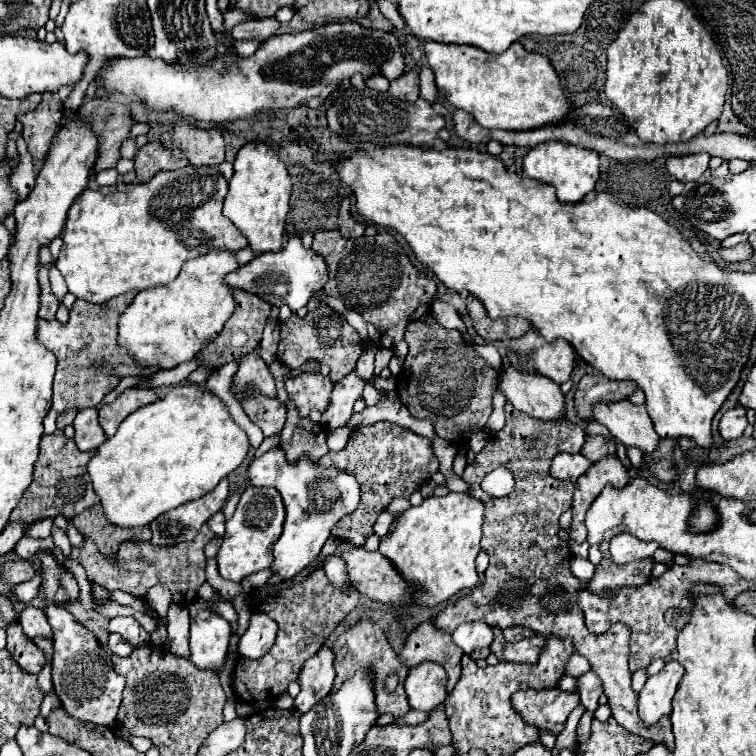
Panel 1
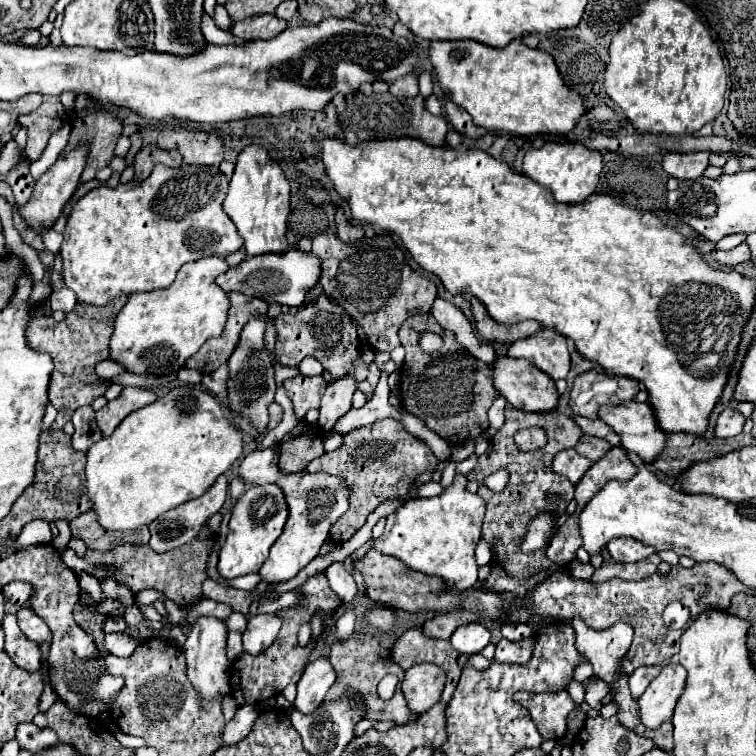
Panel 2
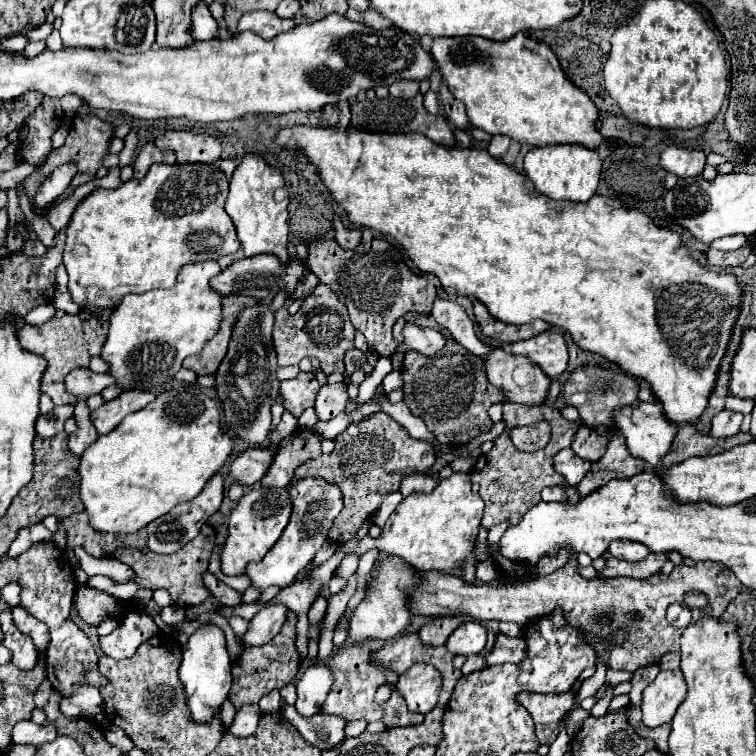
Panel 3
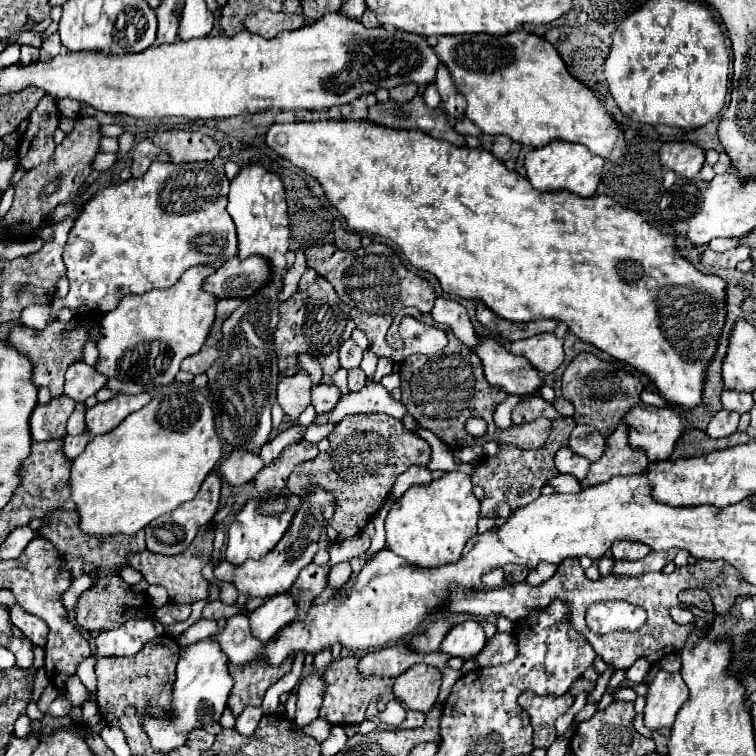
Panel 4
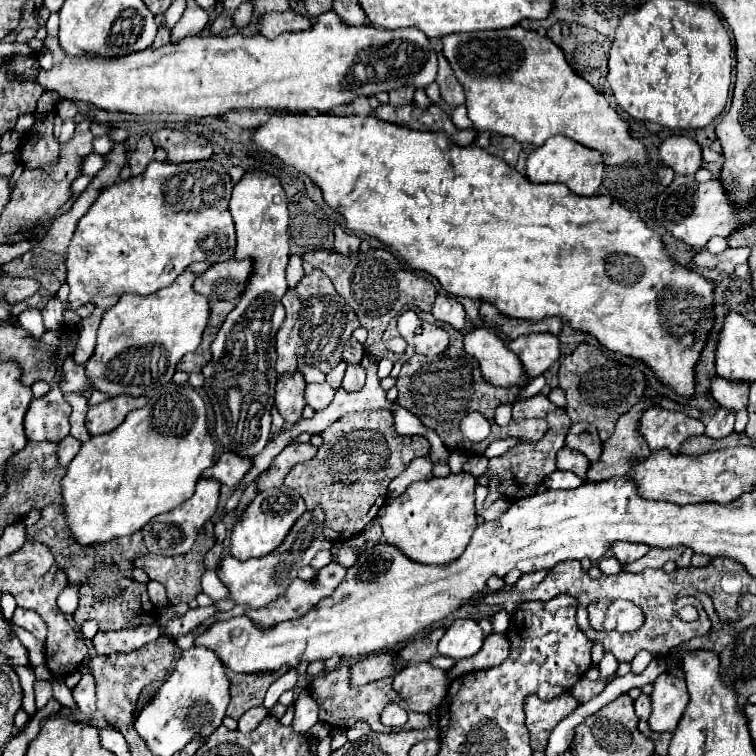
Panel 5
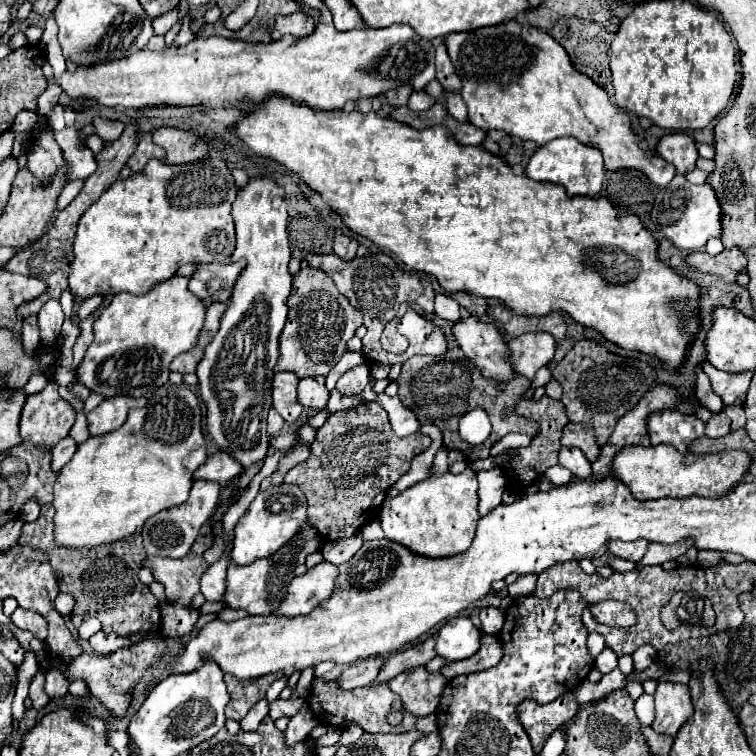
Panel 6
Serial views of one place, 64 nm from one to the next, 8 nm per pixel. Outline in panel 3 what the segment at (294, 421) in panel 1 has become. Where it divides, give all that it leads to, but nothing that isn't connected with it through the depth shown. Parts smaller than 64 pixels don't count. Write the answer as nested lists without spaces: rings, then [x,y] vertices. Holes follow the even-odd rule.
[[[298,428],[292,432],[292,436],[284,438],[280,442],[280,448],[274,456],[274,462],[270,464],[268,472],[260,480],[260,486],[266,488],[286,488],[292,480],[292,474],[296,466],[320,456],[320,438],[316,438],[310,430]]]

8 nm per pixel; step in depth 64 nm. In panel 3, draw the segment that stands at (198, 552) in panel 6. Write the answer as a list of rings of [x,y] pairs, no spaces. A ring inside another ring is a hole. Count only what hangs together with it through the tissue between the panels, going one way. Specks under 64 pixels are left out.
[[[204,524],[200,534],[176,554],[164,556],[164,554],[154,554],[148,548],[142,548],[142,550],[122,548],[120,552],[114,552],[114,558],[128,564],[136,572],[136,582],[142,588],[150,588],[150,590],[166,588],[176,606],[184,606],[184,608],[186,606],[198,606],[210,596],[210,590],[202,582],[202,574],[208,568],[208,560],[210,560],[212,548],[214,548],[214,540],[216,540],[214,528],[210,524]]]

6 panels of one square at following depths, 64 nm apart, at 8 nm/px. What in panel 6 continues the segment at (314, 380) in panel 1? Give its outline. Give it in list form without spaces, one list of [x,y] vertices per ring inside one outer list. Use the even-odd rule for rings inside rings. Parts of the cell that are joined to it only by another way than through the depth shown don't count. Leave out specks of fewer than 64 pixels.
[[[276,372],[272,380],[272,406],[286,422],[296,422],[302,414],[302,406],[296,400],[296,380],[292,372]]]

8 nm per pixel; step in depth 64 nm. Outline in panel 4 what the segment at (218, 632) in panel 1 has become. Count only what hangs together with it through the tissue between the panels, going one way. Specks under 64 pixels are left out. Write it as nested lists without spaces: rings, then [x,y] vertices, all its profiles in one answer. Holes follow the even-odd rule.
[[[210,638],[200,640],[188,648],[182,648],[176,666],[176,680],[172,684],[172,706],[162,716],[146,714],[142,728],[150,738],[156,752],[172,752],[184,746],[188,734],[196,728],[218,726],[222,712],[226,710],[228,694],[232,690],[232,678],[228,674],[228,658],[220,652],[220,646]]]

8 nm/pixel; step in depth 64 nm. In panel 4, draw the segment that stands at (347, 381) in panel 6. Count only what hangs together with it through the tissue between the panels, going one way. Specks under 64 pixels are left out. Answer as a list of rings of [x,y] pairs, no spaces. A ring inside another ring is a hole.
[[[352,368],[352,370],[348,370],[348,388],[350,388],[350,392],[362,390],[364,384],[366,384],[366,374],[364,374],[362,368]]]

